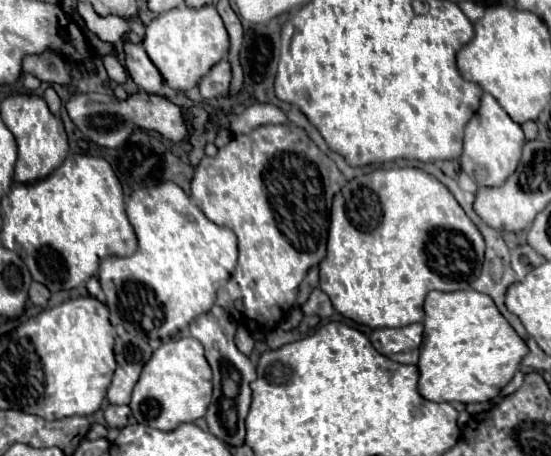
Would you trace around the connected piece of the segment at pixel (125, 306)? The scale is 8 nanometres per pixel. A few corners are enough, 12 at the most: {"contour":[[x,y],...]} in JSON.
{"contour":[[173,181],[133,191],[99,283],[151,343],[207,313],[237,237]]}

